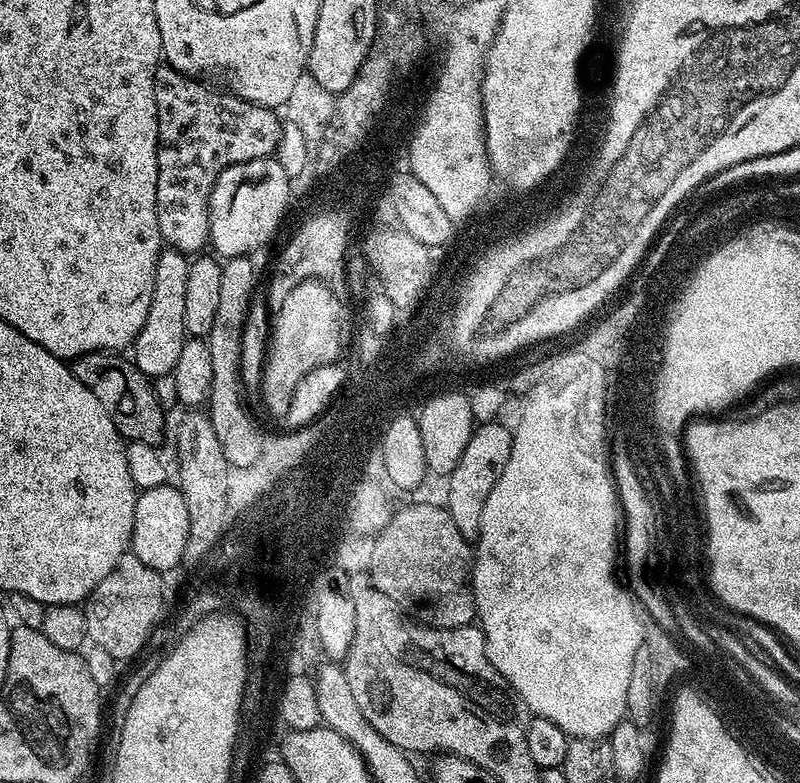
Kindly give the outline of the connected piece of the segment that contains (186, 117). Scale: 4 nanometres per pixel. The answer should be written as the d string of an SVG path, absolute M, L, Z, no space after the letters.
M161 66L154 74L154 94L158 114L156 131L158 230L161 241L169 249L185 254L203 253L209 243L208 207L222 170L226 170L231 164L271 157L279 146L282 127L282 120L276 117L277 113L273 109L264 108L261 104L252 104L228 90L219 92L216 88L207 88L202 81L203 79L189 76L187 72L180 72L171 66Z

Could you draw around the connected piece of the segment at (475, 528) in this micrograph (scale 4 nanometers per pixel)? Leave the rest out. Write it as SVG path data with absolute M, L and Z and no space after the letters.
M499 422L477 423L472 430L470 442L466 442L466 450L462 450L462 458L458 458L458 466L446 477L448 484L448 501L446 507L450 518L454 518L454 526L462 530L468 541L477 539L482 522L482 506L486 506L486 498L490 498L490 490L494 490L494 482L506 470L506 462L510 462L511 432Z

